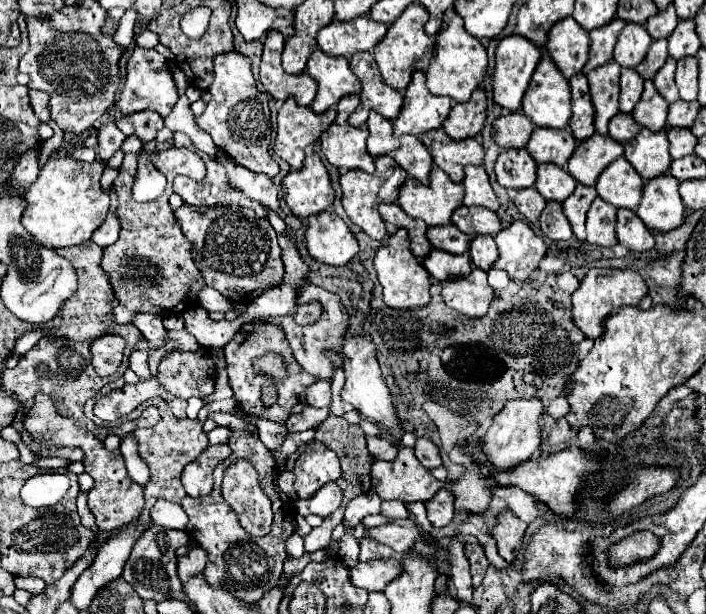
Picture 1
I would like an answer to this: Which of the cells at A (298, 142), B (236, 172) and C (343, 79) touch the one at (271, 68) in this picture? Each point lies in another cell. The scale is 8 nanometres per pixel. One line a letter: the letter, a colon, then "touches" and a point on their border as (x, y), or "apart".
A: touches (296, 101)
B: apart
C: touches (316, 83)

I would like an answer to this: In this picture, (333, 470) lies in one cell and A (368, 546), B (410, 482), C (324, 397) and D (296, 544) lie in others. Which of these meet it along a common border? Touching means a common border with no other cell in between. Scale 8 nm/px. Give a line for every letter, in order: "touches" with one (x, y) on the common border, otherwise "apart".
A: apart
B: apart
C: apart
D: apart

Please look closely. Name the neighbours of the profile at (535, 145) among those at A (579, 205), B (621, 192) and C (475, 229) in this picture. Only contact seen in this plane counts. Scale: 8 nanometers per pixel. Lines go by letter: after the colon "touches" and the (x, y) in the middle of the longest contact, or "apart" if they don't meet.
A: apart
B: apart
C: apart

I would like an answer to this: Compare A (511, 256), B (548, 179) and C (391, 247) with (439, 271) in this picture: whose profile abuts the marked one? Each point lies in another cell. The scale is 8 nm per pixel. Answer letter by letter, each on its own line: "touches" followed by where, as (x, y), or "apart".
A: apart
B: apart
C: touches (426, 270)

